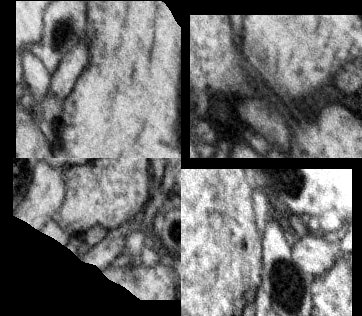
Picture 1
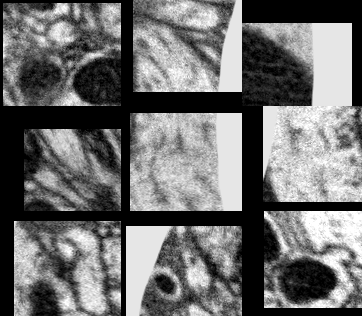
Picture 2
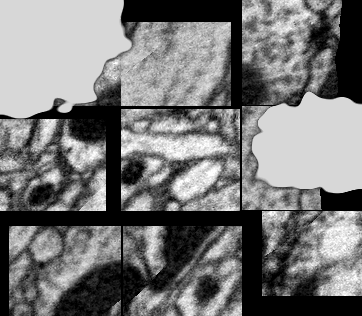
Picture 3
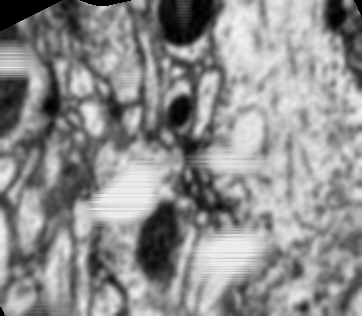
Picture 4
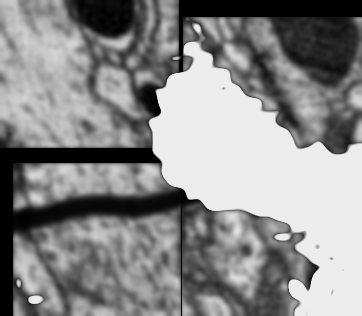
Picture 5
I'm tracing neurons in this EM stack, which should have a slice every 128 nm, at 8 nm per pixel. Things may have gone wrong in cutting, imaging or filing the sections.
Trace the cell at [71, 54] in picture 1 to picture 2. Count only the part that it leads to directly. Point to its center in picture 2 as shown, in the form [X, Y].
[88, 270]

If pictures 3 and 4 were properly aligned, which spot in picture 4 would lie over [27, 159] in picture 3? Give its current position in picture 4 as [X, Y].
[149, 84]

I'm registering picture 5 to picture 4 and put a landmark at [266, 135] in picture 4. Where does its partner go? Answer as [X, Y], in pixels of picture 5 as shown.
[133, 190]

